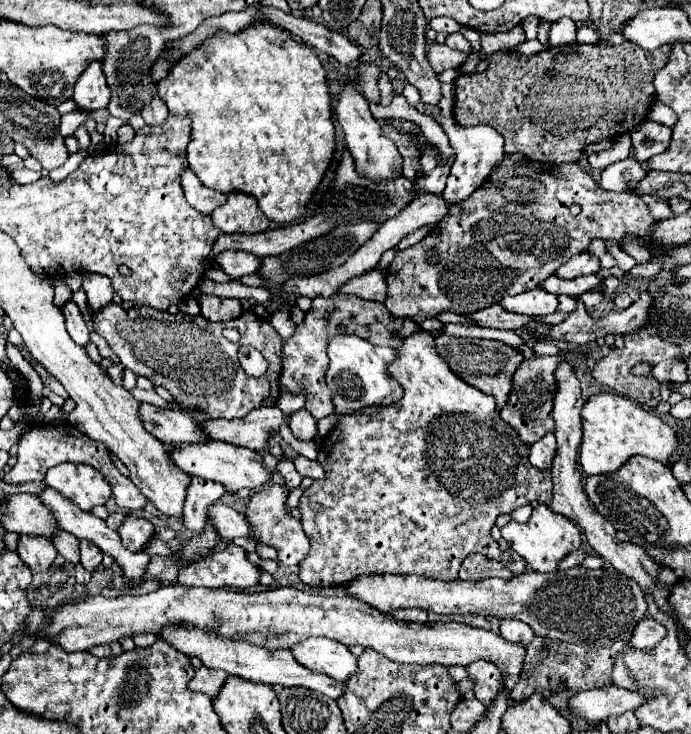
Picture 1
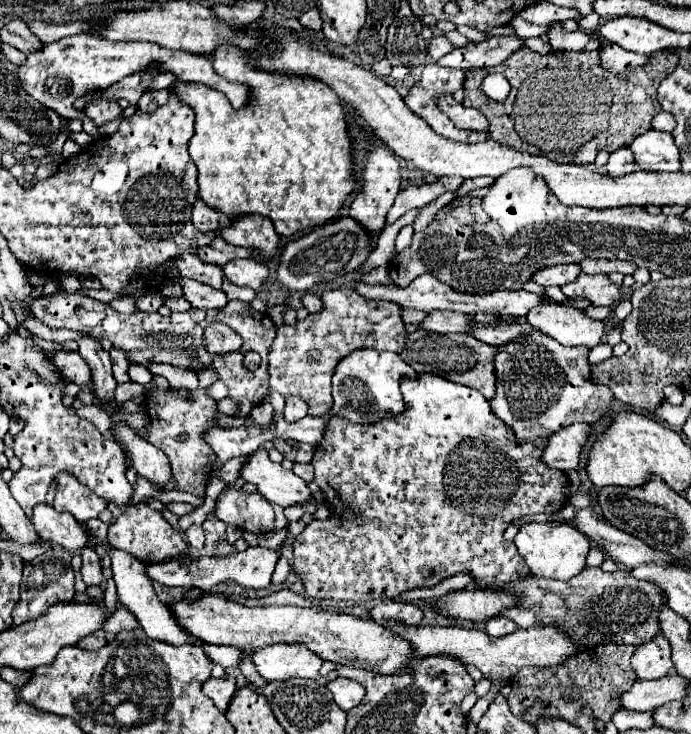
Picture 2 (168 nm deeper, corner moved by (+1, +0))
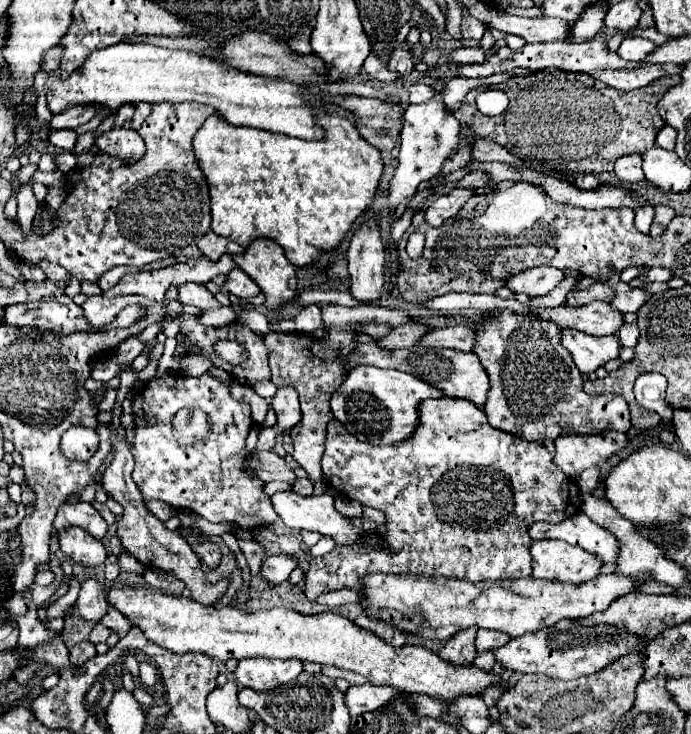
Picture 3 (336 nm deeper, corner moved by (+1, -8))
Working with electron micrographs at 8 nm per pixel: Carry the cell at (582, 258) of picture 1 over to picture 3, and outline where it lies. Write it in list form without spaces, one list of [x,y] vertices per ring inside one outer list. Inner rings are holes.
[[[538,266],[538,268],[526,268],[524,272],[512,276],[508,280],[508,288],[514,292],[524,292],[528,296],[546,296],[550,290],[554,290],[562,280],[564,272],[550,266]]]

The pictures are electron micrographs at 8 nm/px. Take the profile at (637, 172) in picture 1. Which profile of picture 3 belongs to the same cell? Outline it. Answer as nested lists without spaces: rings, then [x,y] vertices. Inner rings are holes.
[[[632,154],[632,156],[624,156],[624,158],[616,160],[614,174],[620,182],[642,182],[644,174],[642,174],[640,154]]]

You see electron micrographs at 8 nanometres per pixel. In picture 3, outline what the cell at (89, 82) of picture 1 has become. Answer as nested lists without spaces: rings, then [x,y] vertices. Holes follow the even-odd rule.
[[[112,128],[96,136],[96,144],[102,152],[112,152],[124,160],[138,160],[144,154],[144,140],[136,130]]]

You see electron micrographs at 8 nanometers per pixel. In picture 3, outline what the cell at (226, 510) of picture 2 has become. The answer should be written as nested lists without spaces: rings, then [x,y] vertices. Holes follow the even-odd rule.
[[[170,374],[164,378],[152,378],[142,392],[134,396],[134,444],[132,456],[136,460],[136,468],[132,478],[142,490],[146,500],[162,500],[172,504],[172,508],[192,510],[198,516],[210,522],[230,522],[238,528],[260,528],[270,526],[278,520],[270,498],[262,492],[264,482],[256,480],[256,476],[248,476],[244,472],[244,442],[252,428],[250,406],[244,402],[236,402],[226,382],[218,382],[210,374],[202,374],[198,378]]]

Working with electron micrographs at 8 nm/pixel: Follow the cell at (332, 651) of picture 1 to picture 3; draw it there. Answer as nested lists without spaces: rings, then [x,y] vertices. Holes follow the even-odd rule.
[[[240,660],[234,672],[236,680],[252,690],[266,692],[276,686],[294,682],[302,674],[304,666],[300,660]]]

